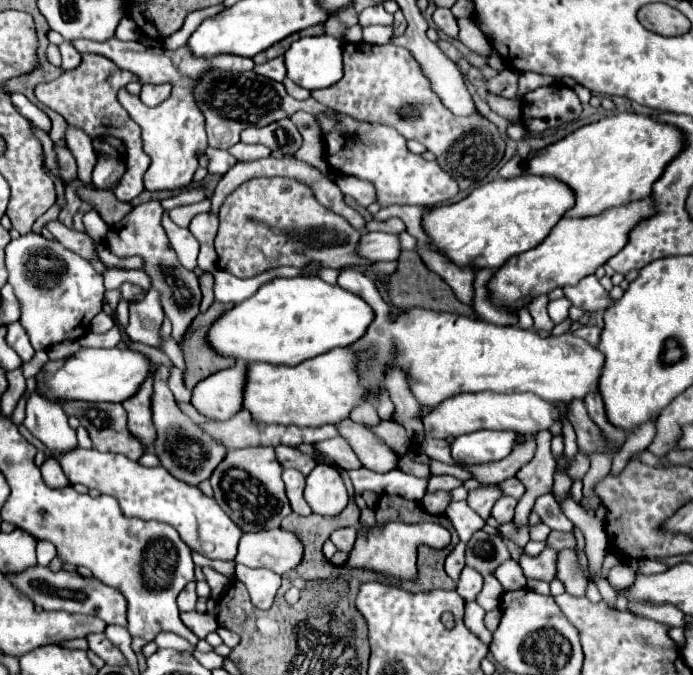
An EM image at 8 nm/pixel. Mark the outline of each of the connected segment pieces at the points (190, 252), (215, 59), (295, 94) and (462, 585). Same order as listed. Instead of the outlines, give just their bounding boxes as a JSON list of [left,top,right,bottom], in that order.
[[162,212,200,270],[210,54,254,72],[284,78,310,100],[456,566,484,602]]

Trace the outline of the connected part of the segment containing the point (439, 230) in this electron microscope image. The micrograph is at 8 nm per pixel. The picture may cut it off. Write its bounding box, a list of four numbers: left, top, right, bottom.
[422,176,574,270]

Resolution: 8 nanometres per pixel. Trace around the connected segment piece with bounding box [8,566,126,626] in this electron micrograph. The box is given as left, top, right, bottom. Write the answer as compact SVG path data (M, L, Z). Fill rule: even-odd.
M34 566L28 568L26 572L18 576L8 576L20 592L30 596L34 604L42 606L44 610L66 610L66 612L76 612L76 614L88 614L104 620L106 624L118 624L126 626L126 600L124 596L116 590L110 588L108 584L100 582L96 576L84 578L78 572L50 572L46 566Z

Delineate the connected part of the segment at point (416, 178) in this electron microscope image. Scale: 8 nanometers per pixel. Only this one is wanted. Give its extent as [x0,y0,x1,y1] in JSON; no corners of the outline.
[316,114,458,208]

